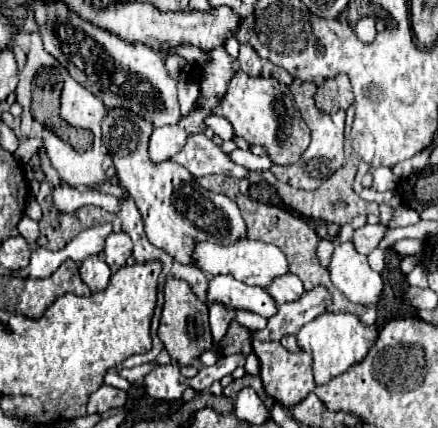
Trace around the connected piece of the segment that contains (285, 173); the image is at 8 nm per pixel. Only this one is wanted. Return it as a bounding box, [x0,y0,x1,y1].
[261,60,345,190]

